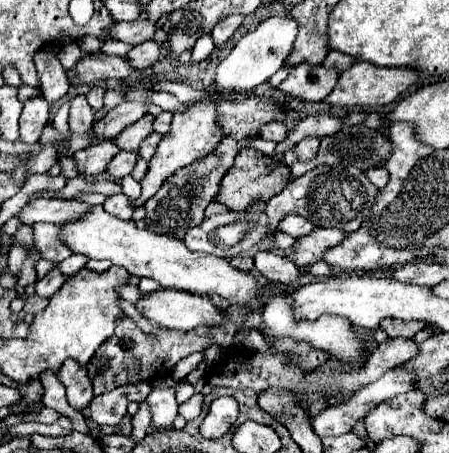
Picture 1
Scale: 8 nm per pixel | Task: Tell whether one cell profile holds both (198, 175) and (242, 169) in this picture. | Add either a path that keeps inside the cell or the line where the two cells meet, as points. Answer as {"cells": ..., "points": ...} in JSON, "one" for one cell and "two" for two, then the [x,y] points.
{"cells":"two","points":[[214,200],[220,186],[220,181],[234,164],[236,155],[239,155],[242,149],[247,148]]}

